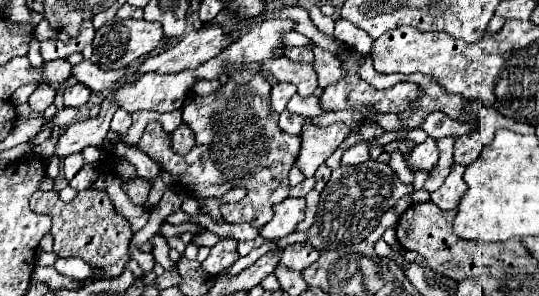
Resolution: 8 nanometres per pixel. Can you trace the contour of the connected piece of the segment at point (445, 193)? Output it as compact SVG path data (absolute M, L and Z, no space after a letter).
M452 165L452 171L450 171L450 175L446 177L444 185L442 185L438 191L430 193L430 201L436 203L436 205L438 205L440 209L444 209L444 211L456 209L458 203L460 203L460 199L462 199L462 195L464 195L466 189L468 189L468 185L466 185L464 179L462 179L464 169L466 169L466 167L462 167L462 165Z

